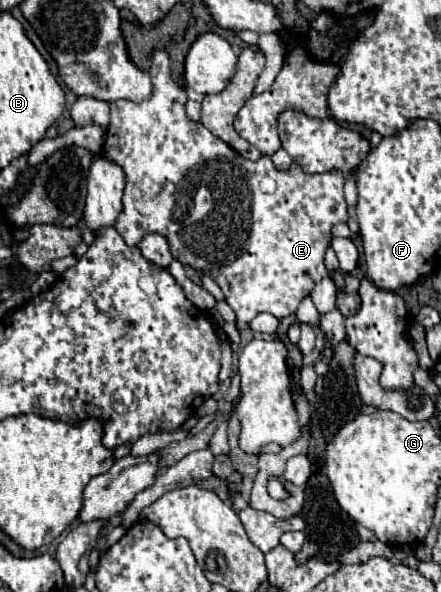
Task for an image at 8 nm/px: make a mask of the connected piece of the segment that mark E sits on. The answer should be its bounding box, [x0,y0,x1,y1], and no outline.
[104,51,348,329]

